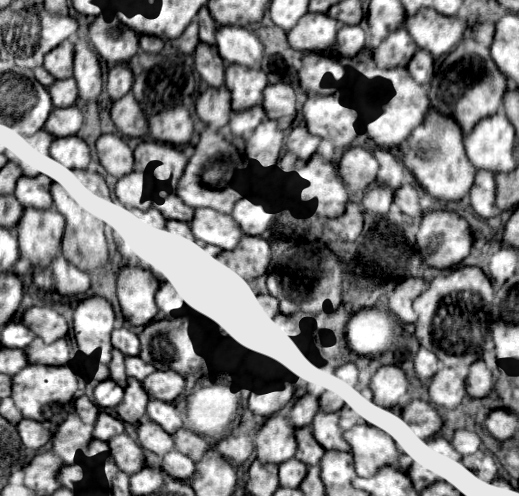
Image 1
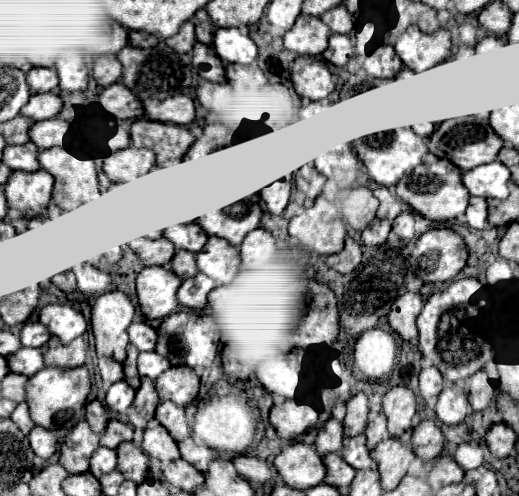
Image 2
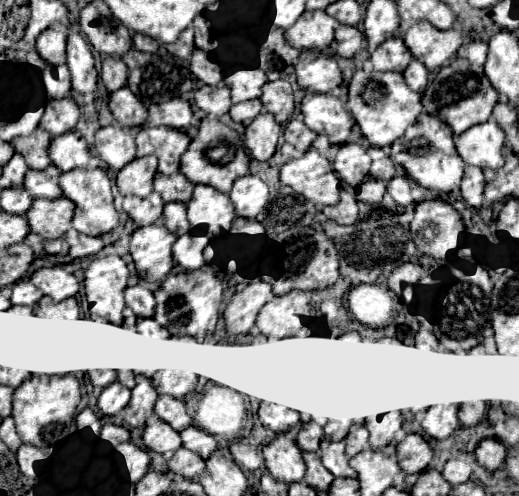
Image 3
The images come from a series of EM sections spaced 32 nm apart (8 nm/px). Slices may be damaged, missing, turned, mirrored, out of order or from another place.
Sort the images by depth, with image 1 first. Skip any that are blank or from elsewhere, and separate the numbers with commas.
1, 3, 2

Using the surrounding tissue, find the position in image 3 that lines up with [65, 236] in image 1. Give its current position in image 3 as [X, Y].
[75, 215]

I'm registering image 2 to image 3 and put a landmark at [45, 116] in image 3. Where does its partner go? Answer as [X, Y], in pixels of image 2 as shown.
[29, 105]

